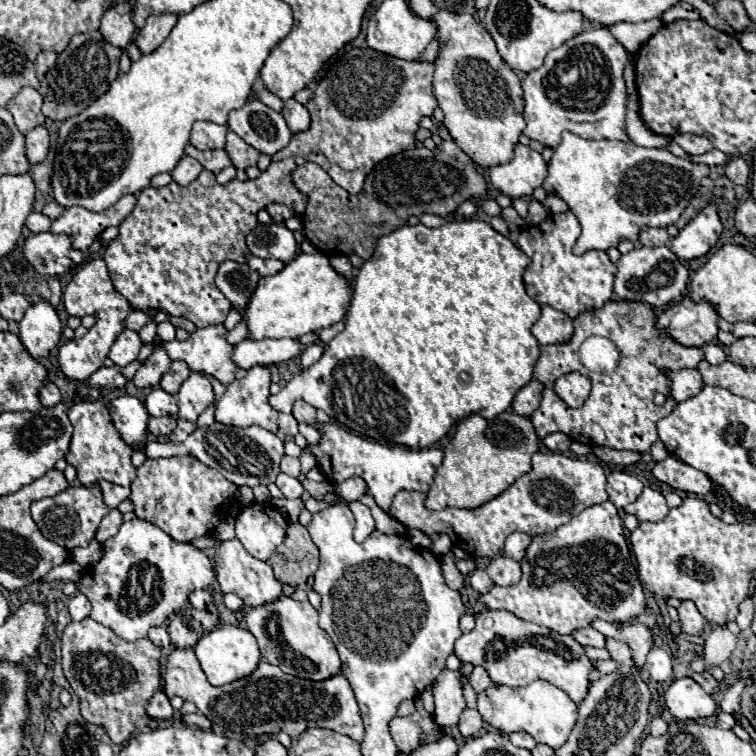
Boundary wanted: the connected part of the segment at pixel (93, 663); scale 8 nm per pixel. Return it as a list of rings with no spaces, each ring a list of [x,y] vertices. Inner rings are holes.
[[[85,618],[71,622],[61,636],[63,674],[81,702],[81,716],[101,726],[113,744],[125,744],[135,722],[145,718],[145,704],[155,690],[161,688],[161,652],[151,640],[127,642],[111,628]]]

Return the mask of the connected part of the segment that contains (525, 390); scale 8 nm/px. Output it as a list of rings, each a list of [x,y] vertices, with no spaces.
[[[531,380],[527,386],[523,386],[523,388],[515,394],[515,400],[513,400],[513,404],[511,404],[511,410],[513,410],[517,416],[527,416],[527,418],[531,418],[531,414],[535,412],[535,408],[539,408],[541,392],[543,392],[543,386],[541,386],[537,380]]]

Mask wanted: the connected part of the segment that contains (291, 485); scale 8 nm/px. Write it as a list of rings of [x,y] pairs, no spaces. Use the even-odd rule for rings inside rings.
[[[279,474],[277,480],[275,480],[277,488],[285,494],[285,498],[301,498],[303,494],[303,486],[297,478],[293,476],[287,476],[287,474]]]

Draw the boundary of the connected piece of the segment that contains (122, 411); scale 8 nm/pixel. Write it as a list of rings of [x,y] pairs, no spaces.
[[[119,396],[109,402],[109,412],[115,428],[131,448],[145,448],[147,442],[147,420],[145,406],[135,396]]]

